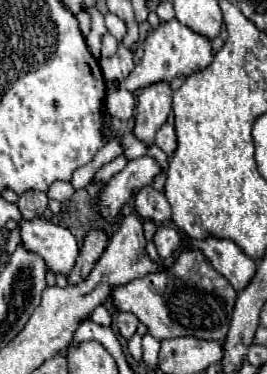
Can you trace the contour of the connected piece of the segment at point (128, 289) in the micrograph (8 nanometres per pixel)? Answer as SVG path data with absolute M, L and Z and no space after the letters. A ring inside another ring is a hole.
M182 234L182 250L172 266L162 272L152 272L142 278L130 280L124 286L110 290L112 304L118 312L134 314L156 340L194 336L202 340L224 340L230 328L232 310L236 302L236 290L220 276L208 258L190 246L190 238ZM200 262L200 270L192 272L192 264Z

